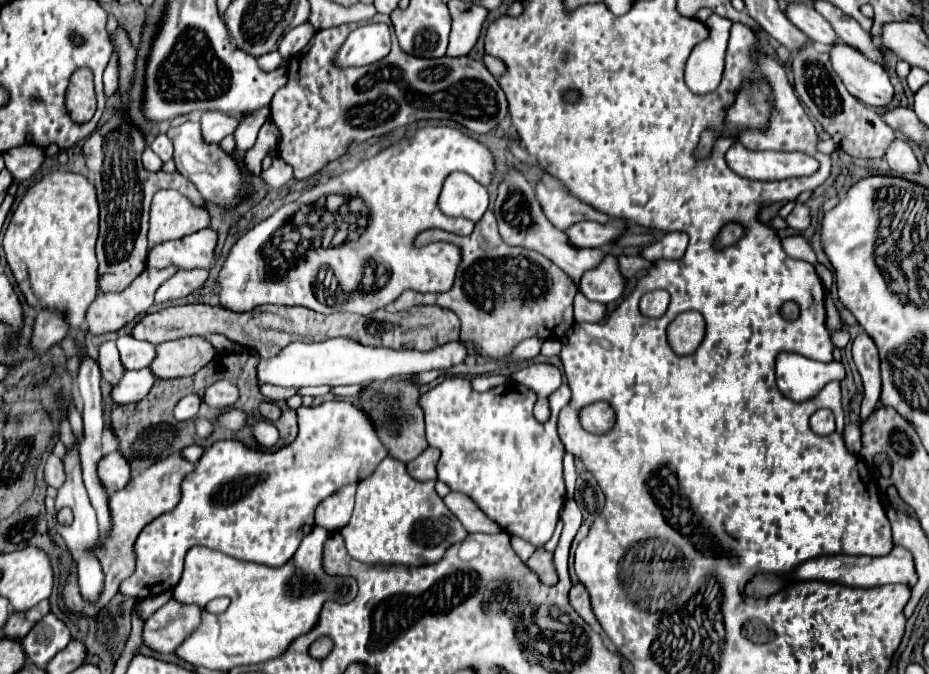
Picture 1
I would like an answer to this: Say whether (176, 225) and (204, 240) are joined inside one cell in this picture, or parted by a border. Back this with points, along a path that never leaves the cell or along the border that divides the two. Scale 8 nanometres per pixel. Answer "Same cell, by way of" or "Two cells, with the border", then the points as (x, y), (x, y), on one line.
Two cells, with the border (148, 252), (152, 251), (152, 248), (155, 248), (157, 245), (168, 243), (172, 240), (179, 240), (188, 234), (199, 232), (210, 226)

